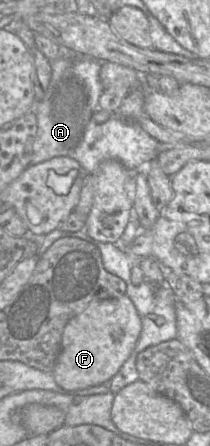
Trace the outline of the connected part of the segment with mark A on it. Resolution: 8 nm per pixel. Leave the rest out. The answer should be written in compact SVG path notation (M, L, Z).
M61 44L60 57L50 61L51 76L43 99L34 105L37 117L38 130L33 144L31 165L52 159L54 157L70 157L82 166L86 174L94 173L97 167L107 159L120 161L129 171L142 170L149 162L155 159L164 150L171 149L178 144L162 144L145 132L135 121L129 117L113 116L104 123L97 123L93 114L98 111L99 99L103 92L100 79L102 61L88 55L78 55Z

